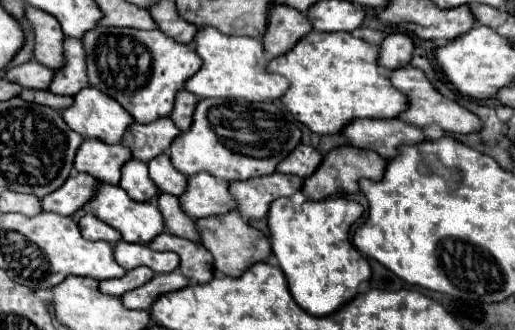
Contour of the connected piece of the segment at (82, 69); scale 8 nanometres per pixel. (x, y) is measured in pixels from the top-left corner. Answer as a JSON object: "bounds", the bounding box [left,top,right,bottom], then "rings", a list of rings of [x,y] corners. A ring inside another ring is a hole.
{"bounds":[50,37,90,97],"rings":[[[68,37],[64,41],[64,57],[66,57],[66,67],[56,71],[50,91],[56,95],[74,97],[82,87],[90,85],[86,79],[86,51],[82,49],[82,43],[78,39]]]}

